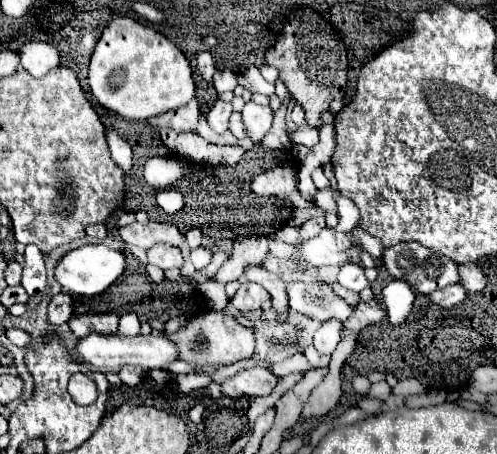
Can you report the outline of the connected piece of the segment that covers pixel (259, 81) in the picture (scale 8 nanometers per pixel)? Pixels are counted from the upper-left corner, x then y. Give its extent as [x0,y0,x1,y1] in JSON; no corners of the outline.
[237,67,275,96]

